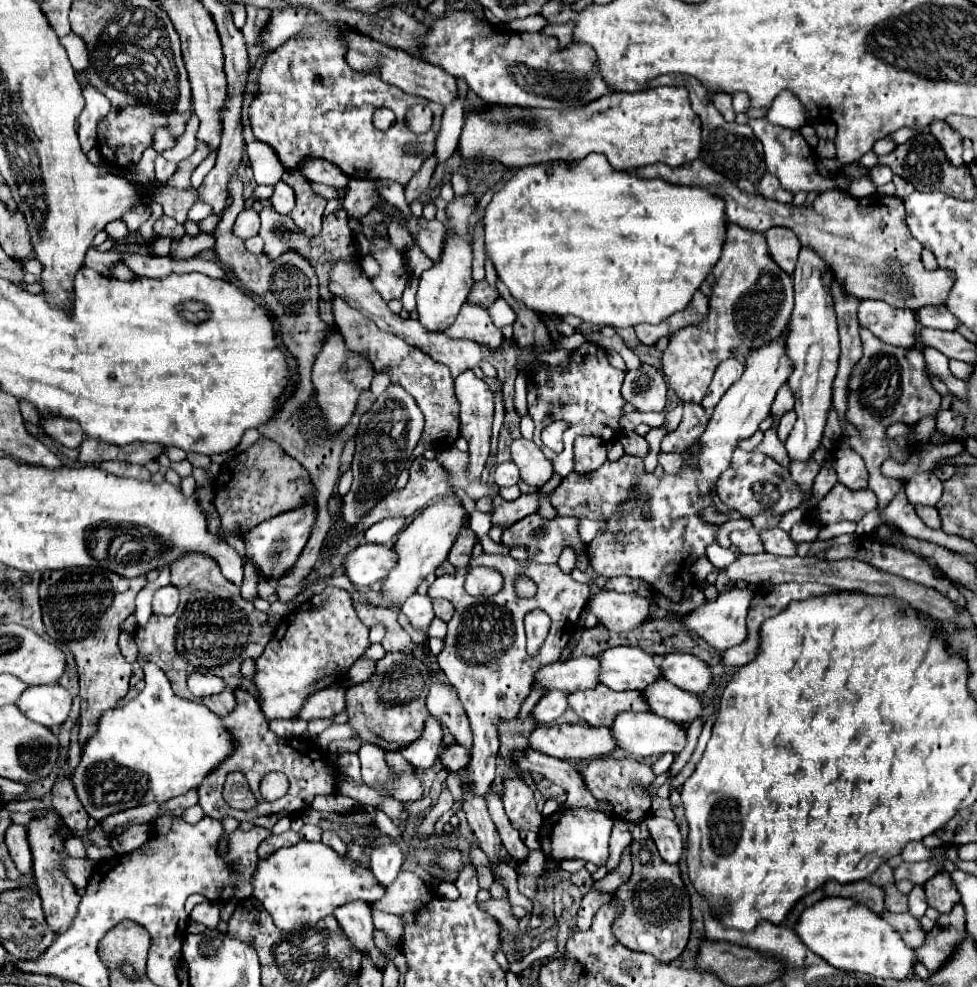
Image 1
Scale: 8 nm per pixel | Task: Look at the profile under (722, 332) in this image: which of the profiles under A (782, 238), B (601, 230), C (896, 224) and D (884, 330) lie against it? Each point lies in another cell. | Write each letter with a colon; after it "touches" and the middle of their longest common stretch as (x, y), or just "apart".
A: touches (772, 257)
B: touches (722, 249)
C: touches (746, 228)
D: apart

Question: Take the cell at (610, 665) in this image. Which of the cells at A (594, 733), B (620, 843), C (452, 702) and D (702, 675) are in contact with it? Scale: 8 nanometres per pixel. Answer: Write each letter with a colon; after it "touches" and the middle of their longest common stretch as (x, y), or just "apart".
A: apart
B: apart
C: apart
D: touches (660, 669)

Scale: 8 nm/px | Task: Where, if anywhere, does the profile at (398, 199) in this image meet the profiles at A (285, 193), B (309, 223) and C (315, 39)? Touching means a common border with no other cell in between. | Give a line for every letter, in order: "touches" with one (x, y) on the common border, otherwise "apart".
A: apart
B: apart
C: touches (391, 180)

